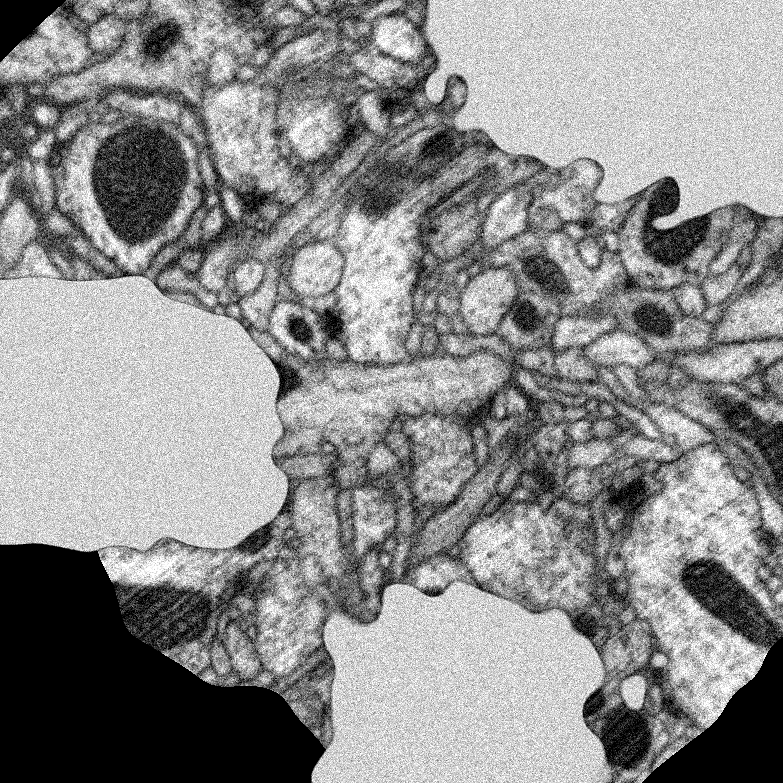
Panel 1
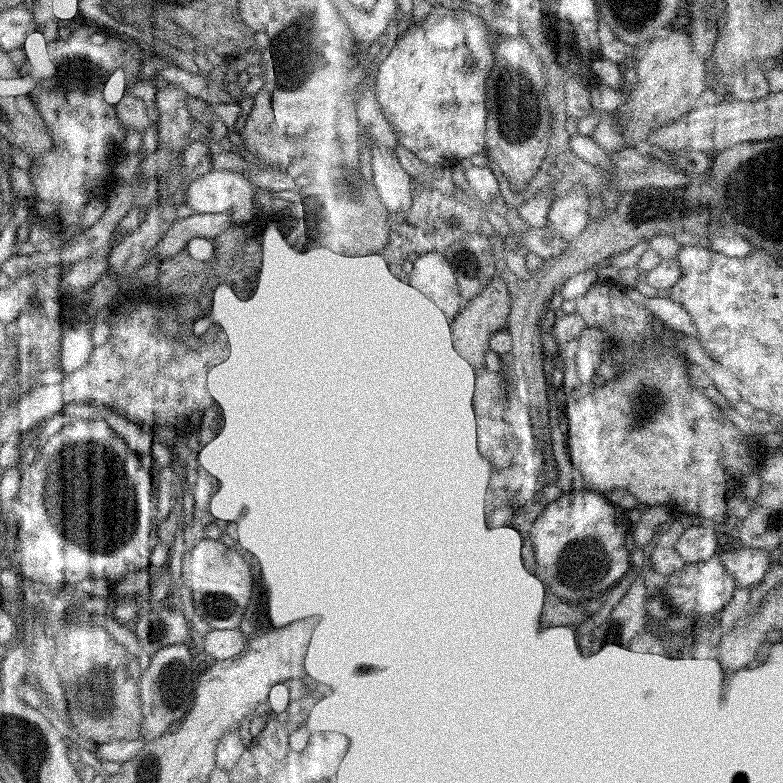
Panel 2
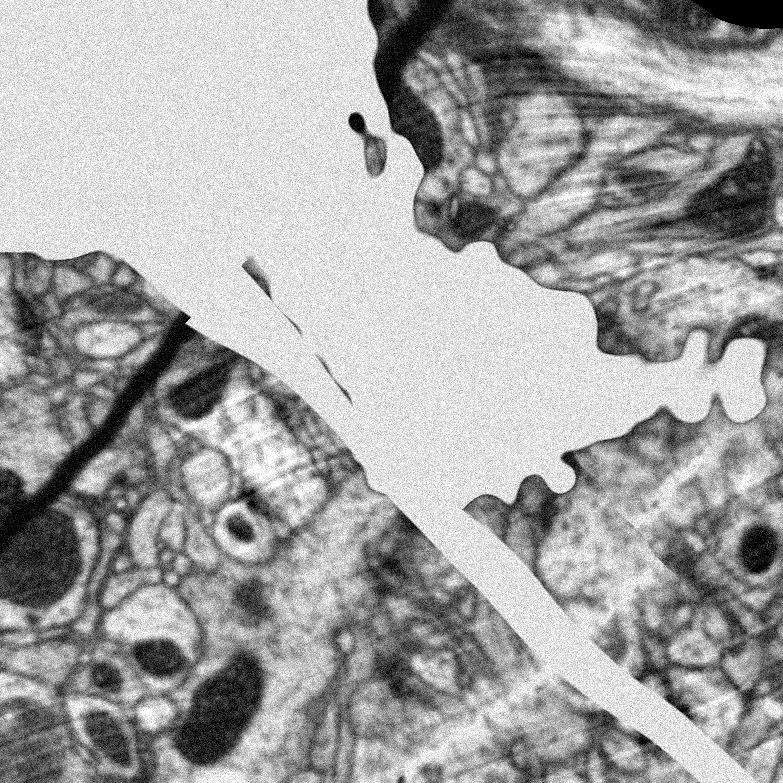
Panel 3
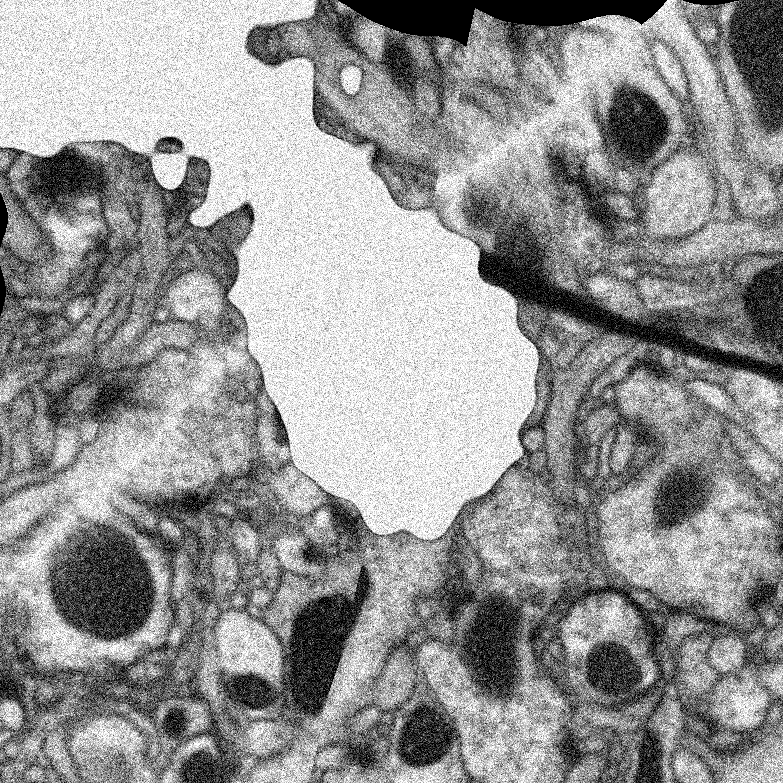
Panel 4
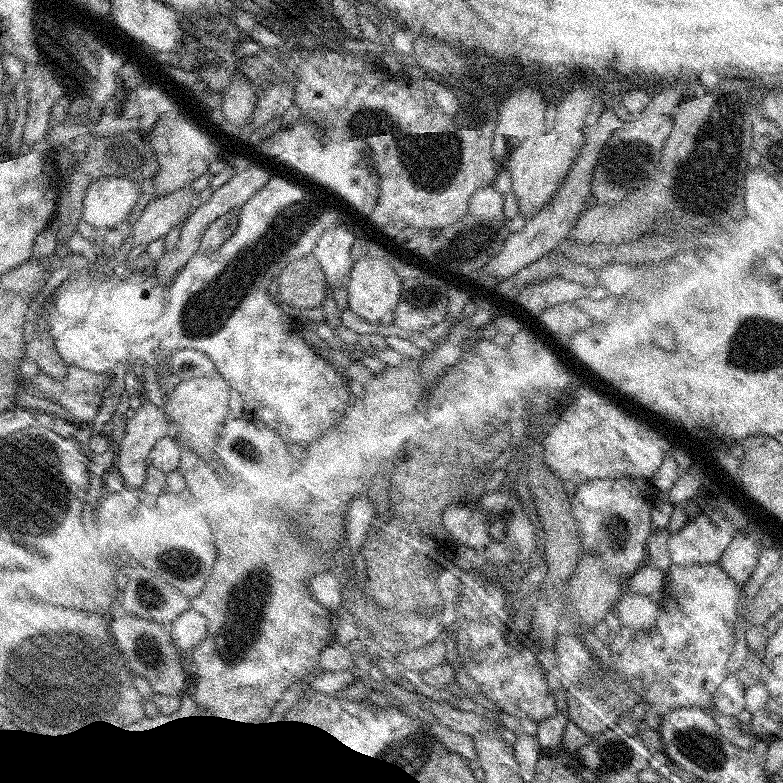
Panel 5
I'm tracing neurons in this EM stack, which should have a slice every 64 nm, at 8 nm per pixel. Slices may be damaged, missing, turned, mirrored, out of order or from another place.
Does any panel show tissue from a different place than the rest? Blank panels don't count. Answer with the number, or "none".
none

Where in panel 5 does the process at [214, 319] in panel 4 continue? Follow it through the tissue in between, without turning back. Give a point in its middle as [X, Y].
[103, 203]

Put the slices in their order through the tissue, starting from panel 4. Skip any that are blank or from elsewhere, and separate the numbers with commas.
4, 2, 1, 3, 5

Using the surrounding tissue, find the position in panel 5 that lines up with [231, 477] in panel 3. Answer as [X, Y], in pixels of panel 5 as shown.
[232, 399]

